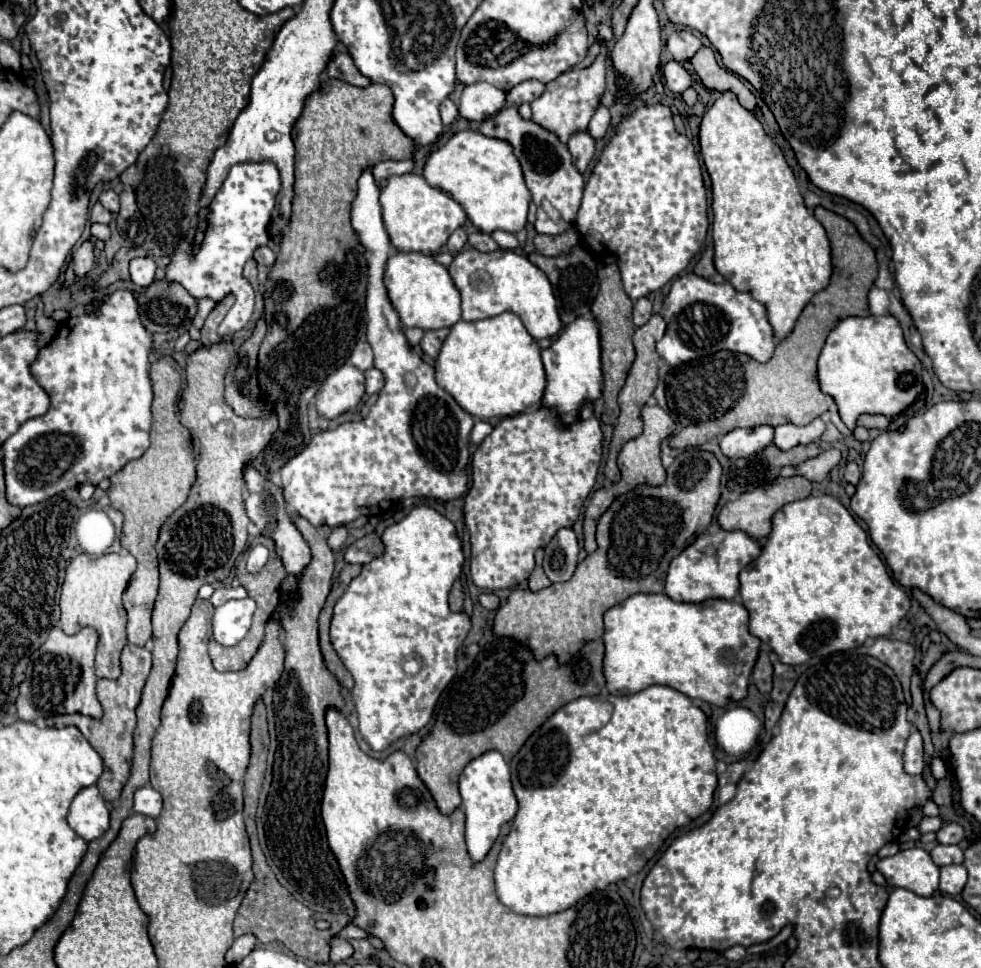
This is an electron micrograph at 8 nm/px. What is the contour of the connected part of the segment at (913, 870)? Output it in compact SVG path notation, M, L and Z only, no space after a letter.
M908 848L882 858L876 870L886 878L890 888L906 888L918 896L932 896L938 890L938 866L922 848Z

